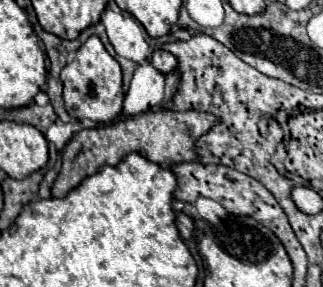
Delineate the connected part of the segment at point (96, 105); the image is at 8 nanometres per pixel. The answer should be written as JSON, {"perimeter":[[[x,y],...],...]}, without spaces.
{"perimeter":[[[90,36],[62,68],[60,80],[64,84],[64,106],[72,118],[112,122],[122,110],[122,72],[120,64],[106,52],[98,36]]]}

